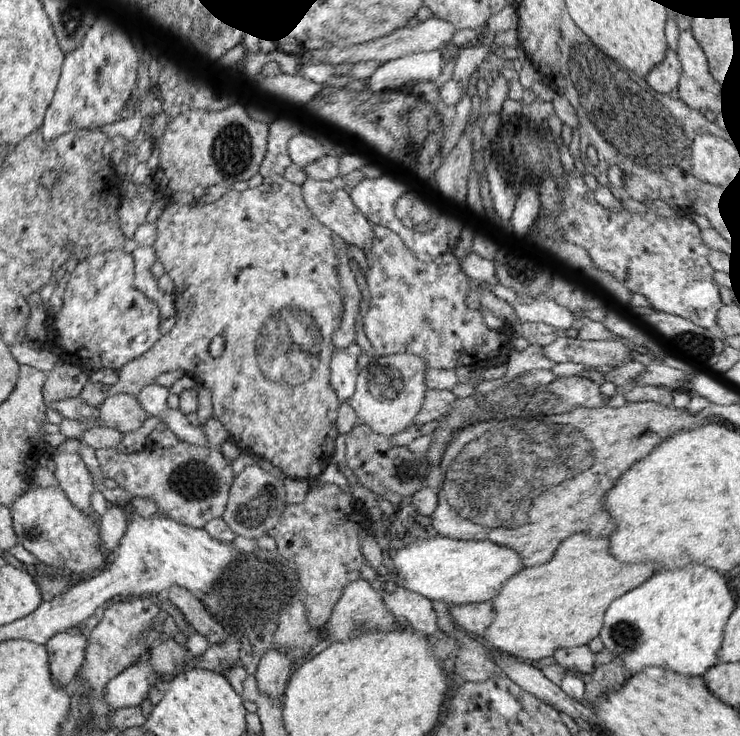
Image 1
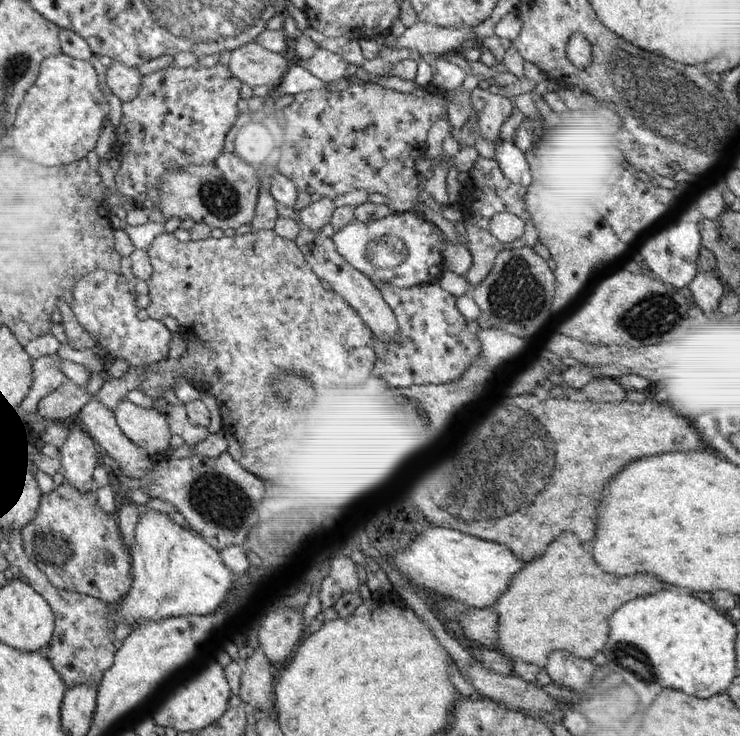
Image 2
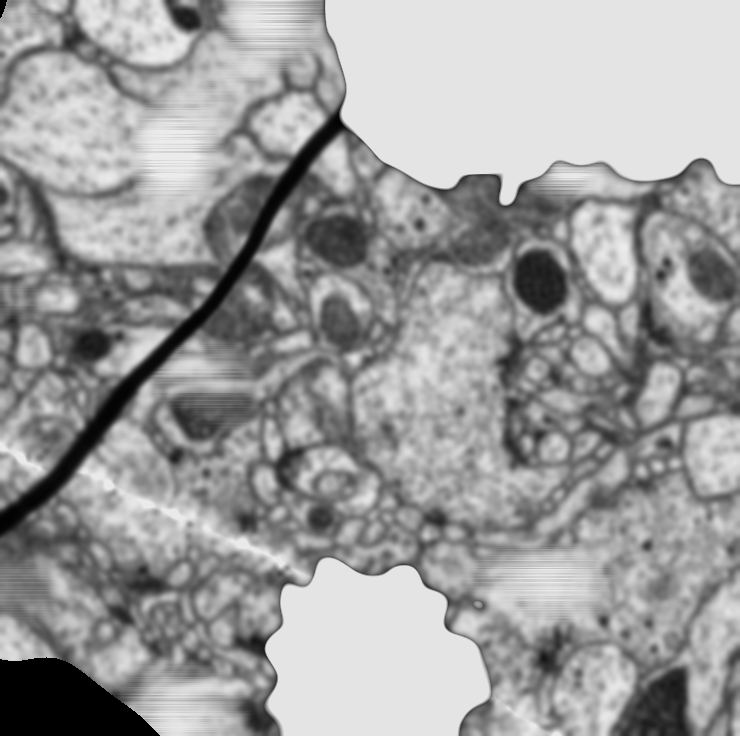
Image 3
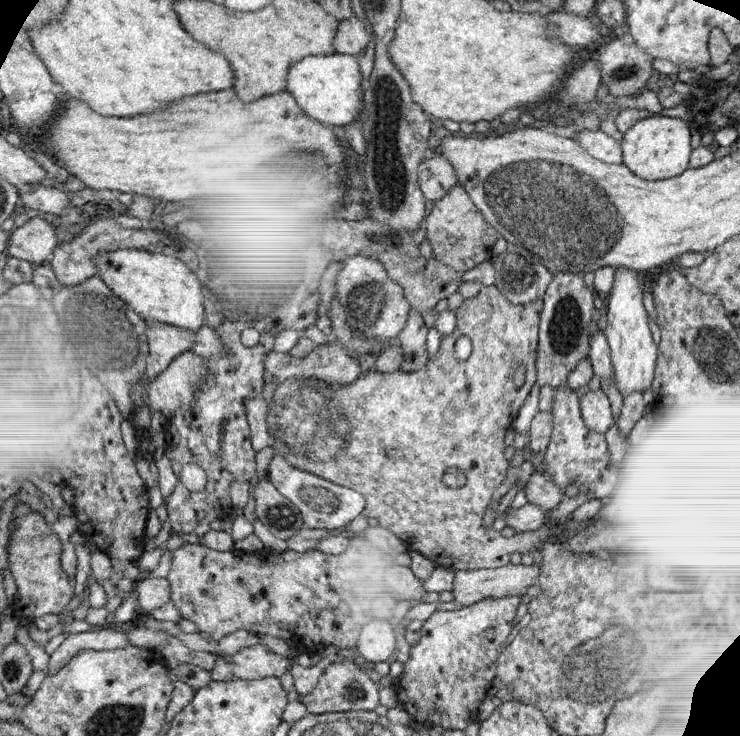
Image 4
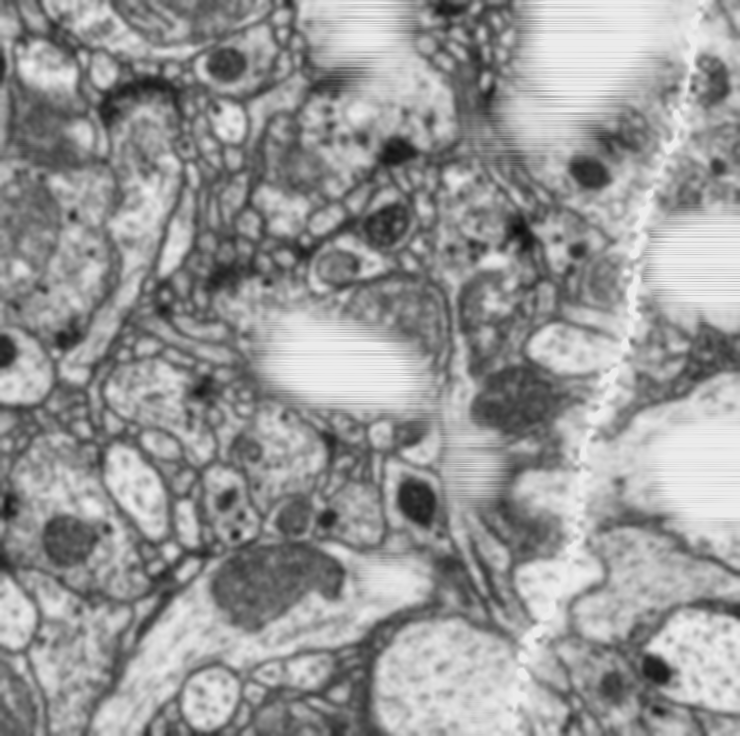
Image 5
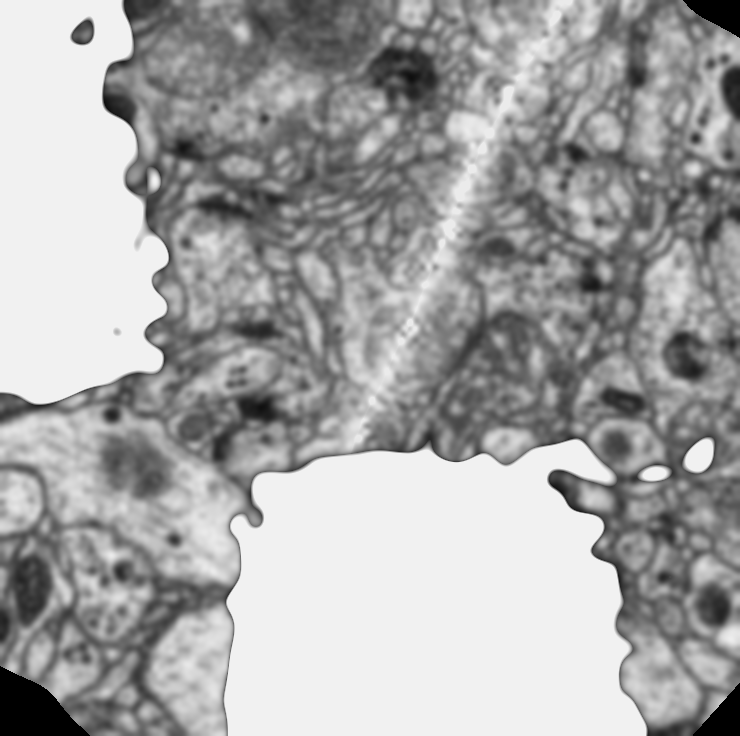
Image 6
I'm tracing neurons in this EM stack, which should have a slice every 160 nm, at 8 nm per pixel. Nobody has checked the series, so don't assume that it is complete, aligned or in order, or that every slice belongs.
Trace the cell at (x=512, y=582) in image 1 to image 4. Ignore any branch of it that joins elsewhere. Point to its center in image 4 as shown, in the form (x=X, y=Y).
(x=264, y=45)

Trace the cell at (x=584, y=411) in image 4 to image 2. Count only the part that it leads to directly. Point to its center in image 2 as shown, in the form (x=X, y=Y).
(x=149, y=429)

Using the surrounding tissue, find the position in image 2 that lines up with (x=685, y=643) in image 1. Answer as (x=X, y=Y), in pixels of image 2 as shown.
(x=678, y=657)

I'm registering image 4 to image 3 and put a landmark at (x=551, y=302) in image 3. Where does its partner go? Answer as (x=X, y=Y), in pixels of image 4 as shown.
(x=574, y=354)

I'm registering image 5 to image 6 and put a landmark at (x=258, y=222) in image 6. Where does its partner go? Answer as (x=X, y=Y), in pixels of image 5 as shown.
(x=161, y=332)

